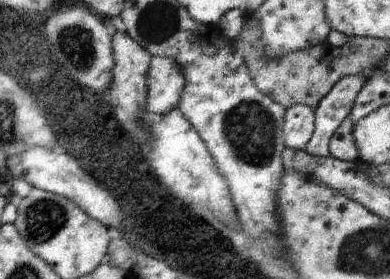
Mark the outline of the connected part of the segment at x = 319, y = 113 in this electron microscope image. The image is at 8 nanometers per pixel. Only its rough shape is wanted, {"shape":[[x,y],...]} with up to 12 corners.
{"shape":[[343,77],[314,110],[304,151],[329,157],[333,133],[367,78]]}

